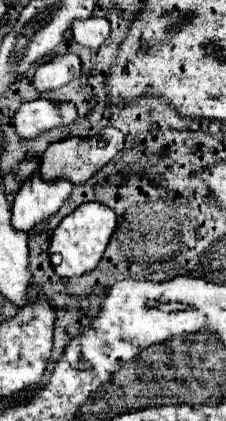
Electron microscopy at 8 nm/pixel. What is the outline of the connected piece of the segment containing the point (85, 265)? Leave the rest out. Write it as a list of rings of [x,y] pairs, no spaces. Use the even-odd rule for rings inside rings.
[[[86,202],[82,206],[78,206],[72,214],[68,214],[58,228],[52,234],[52,242],[50,242],[50,258],[54,264],[54,270],[58,276],[64,278],[72,278],[72,276],[82,276],[90,270],[96,268],[96,264],[100,262],[104,248],[112,236],[116,228],[116,214],[100,202]],[[56,252],[60,254],[60,264],[56,266]]]

